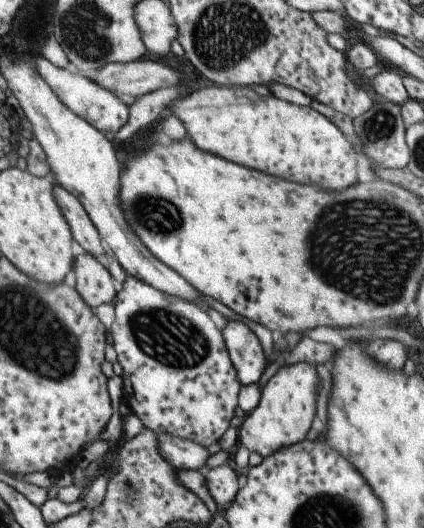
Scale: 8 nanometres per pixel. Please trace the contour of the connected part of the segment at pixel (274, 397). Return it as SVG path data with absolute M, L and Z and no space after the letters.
M305 362L281 366L260 389L258 404L237 423L237 445L243 445L249 452L255 451L266 458L278 449L311 436L317 378L314 367Z

